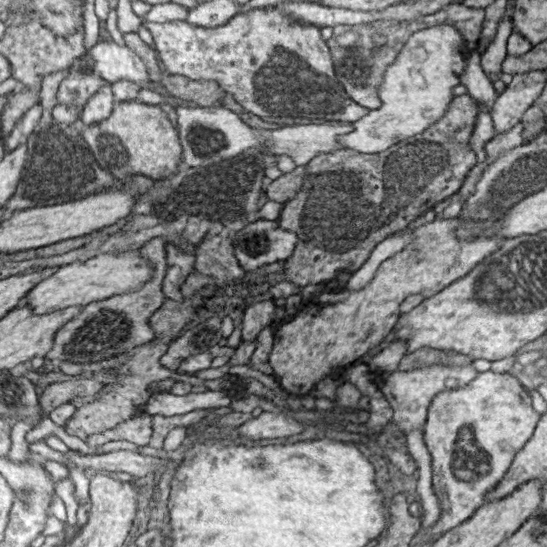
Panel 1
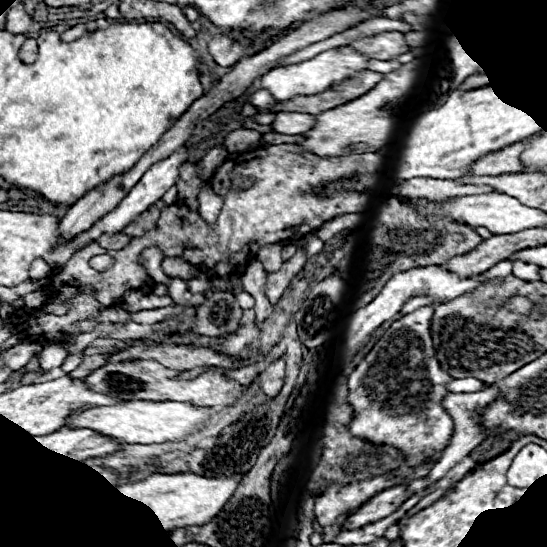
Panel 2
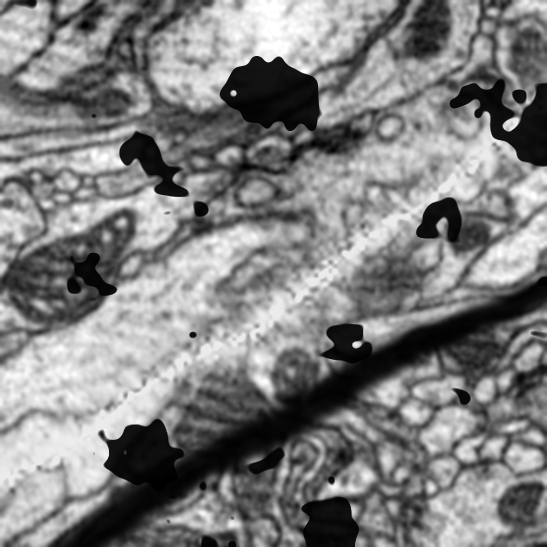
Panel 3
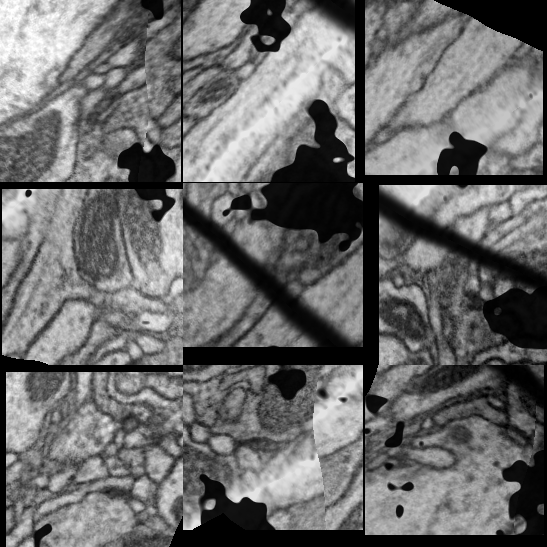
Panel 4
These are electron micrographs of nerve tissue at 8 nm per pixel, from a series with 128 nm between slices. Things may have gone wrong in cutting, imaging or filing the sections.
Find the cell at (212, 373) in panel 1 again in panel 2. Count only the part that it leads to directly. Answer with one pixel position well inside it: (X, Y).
(178, 291)

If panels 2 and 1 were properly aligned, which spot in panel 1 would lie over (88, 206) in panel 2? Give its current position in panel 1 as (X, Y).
(186, 465)

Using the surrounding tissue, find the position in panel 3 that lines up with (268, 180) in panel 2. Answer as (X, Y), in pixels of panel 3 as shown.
(236, 209)

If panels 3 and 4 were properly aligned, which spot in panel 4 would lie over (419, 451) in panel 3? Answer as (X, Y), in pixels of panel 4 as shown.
(61, 470)

